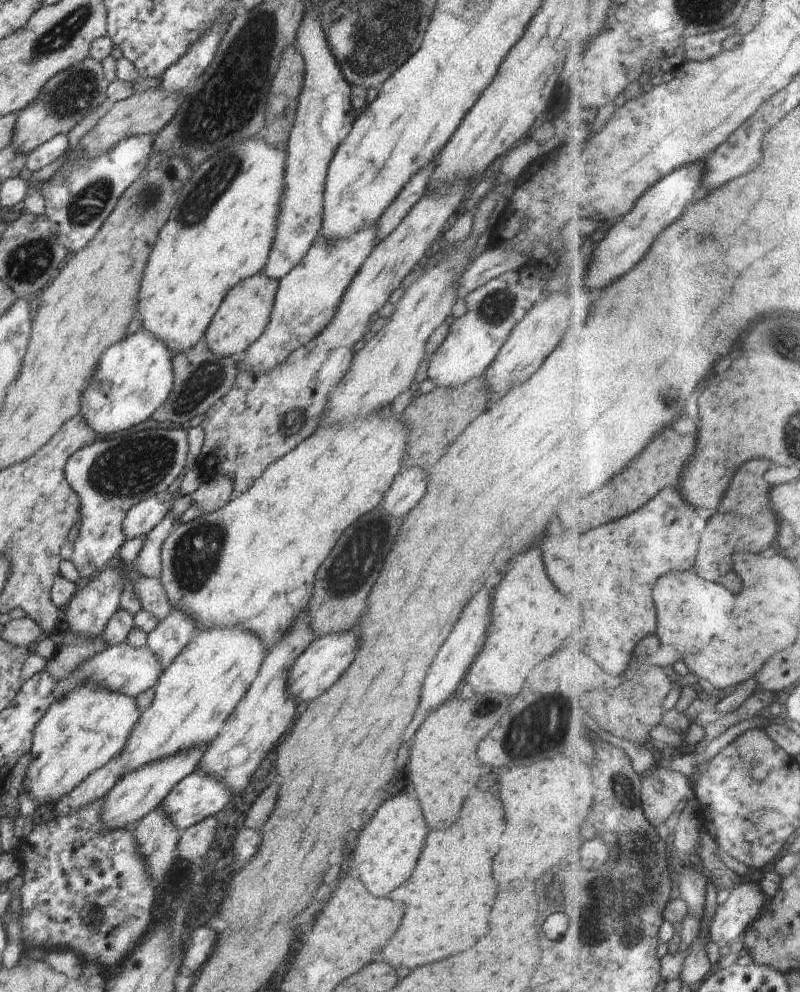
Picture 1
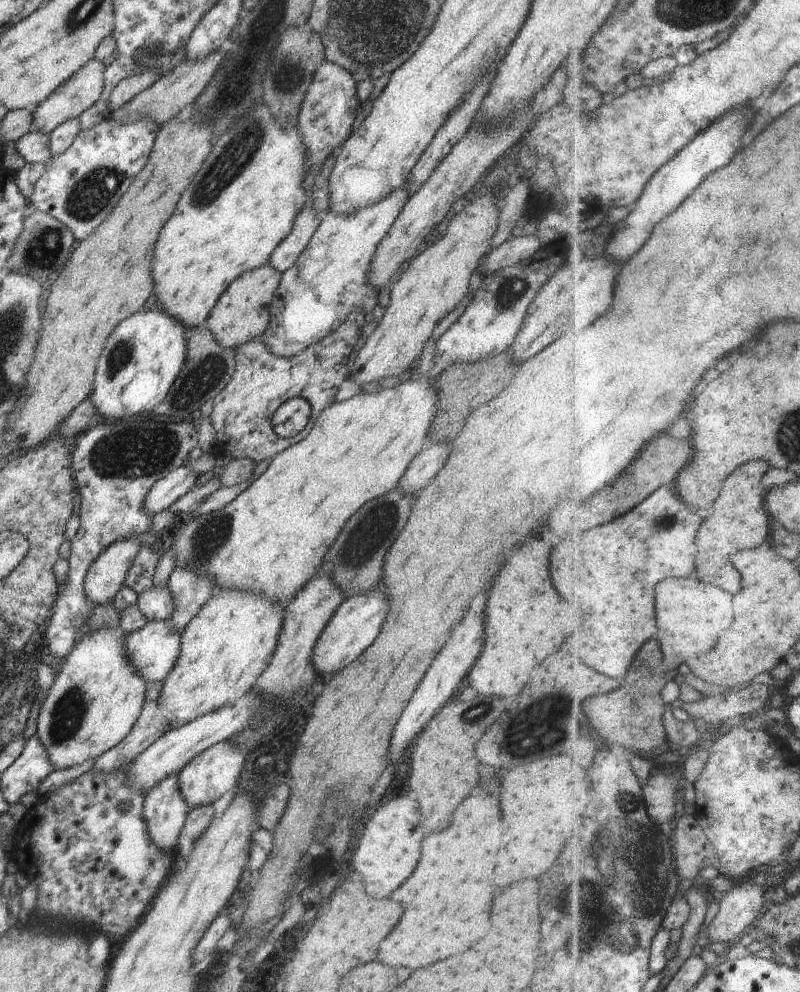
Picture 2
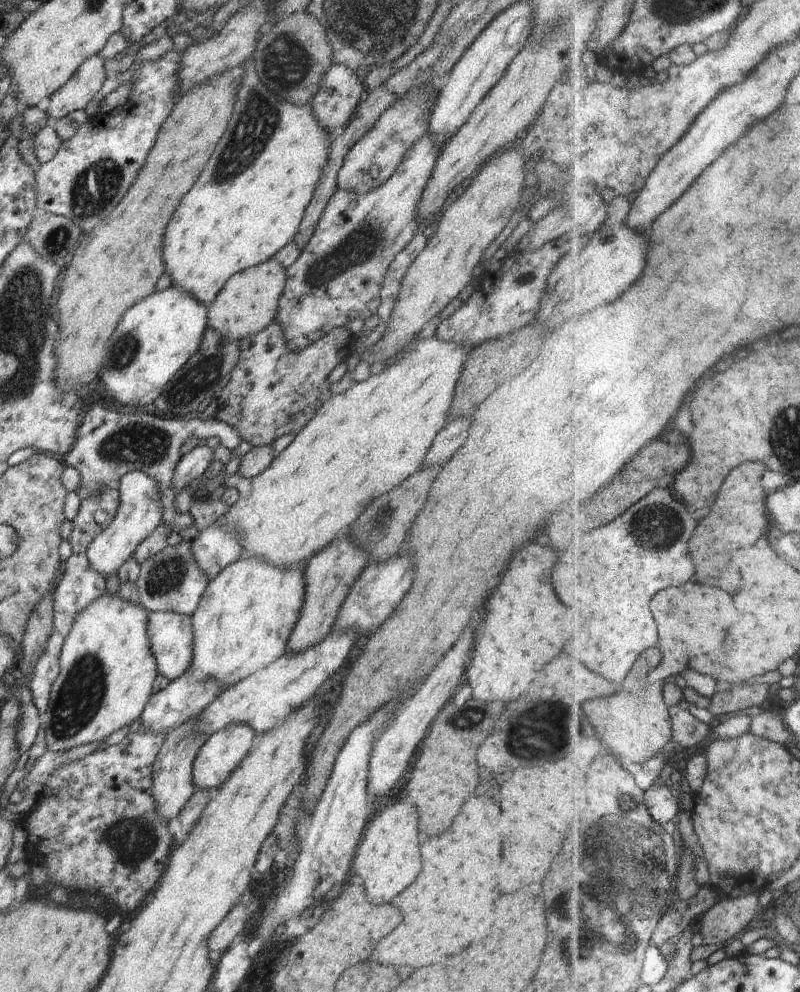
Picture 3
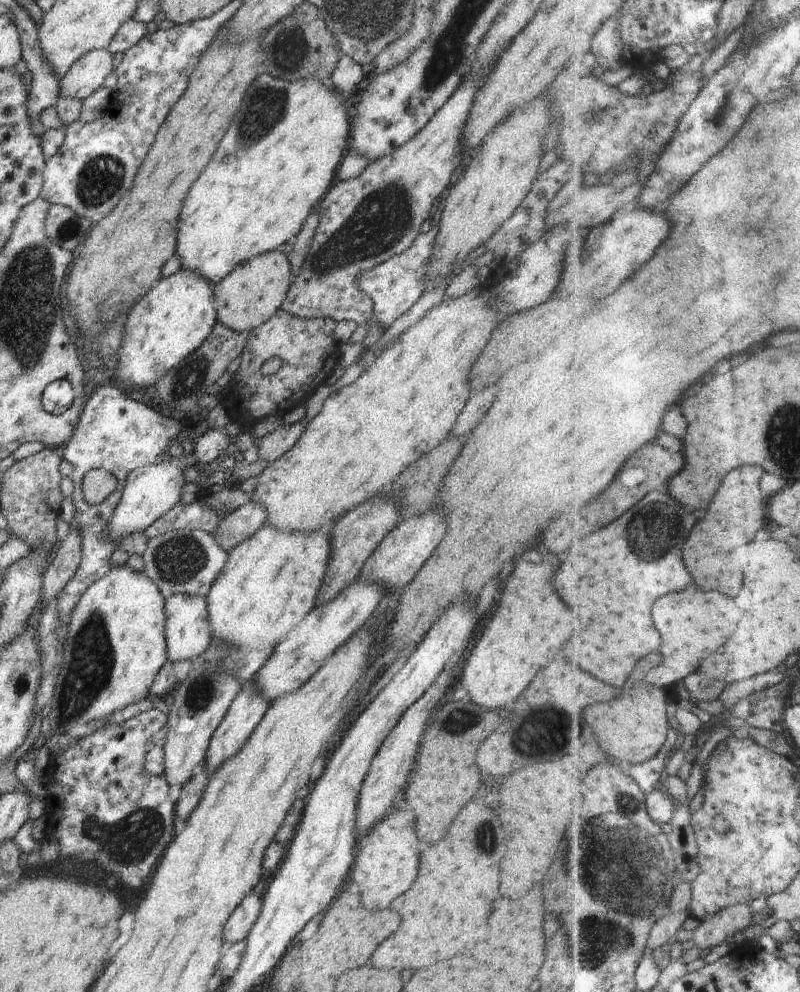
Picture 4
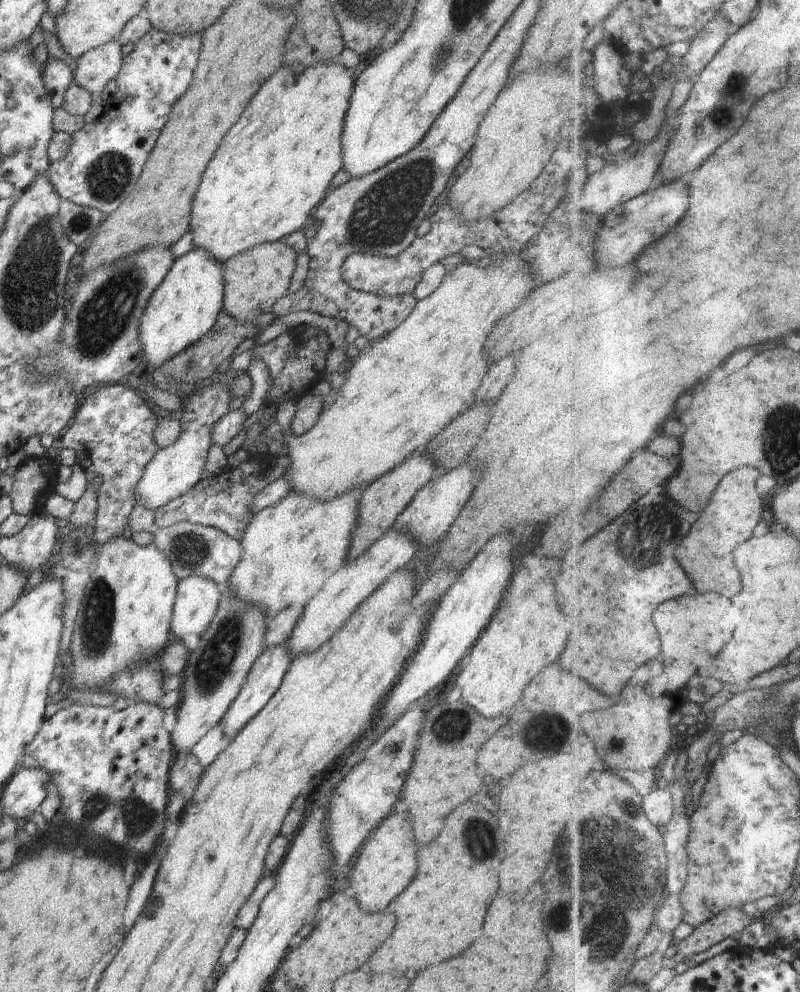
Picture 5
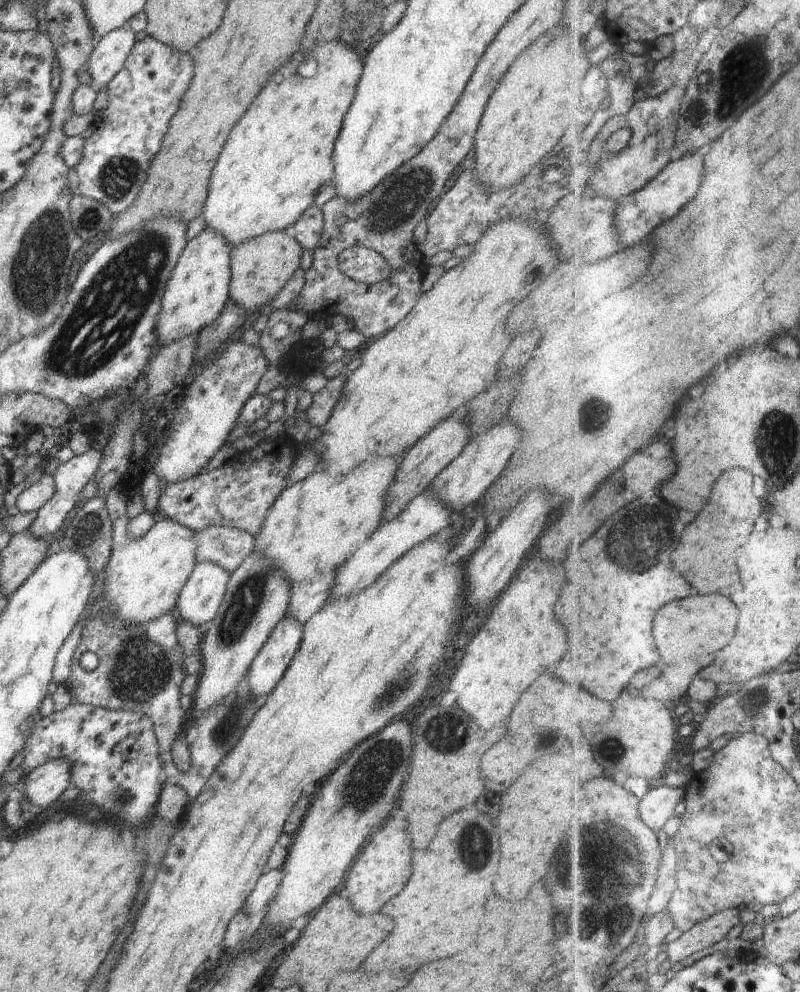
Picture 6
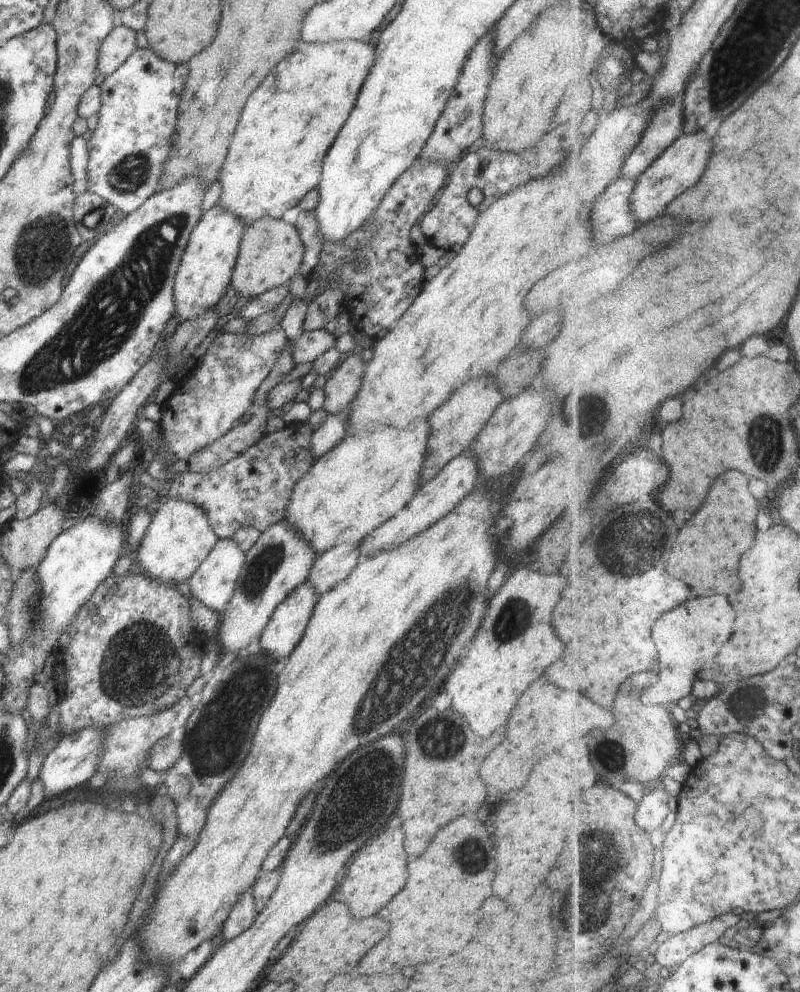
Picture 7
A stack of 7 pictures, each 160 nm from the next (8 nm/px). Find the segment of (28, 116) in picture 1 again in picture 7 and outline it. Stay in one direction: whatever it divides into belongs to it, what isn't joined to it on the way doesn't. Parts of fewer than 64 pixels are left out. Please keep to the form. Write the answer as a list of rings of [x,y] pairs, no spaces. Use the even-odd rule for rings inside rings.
[[[118,23],[100,45],[98,73],[105,77],[112,74],[136,49],[136,31]]]

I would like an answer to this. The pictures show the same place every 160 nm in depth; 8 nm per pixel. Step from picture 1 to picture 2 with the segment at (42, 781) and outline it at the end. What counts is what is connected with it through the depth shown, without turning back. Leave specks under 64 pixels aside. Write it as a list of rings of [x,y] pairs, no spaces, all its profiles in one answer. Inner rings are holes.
[[[121,624],[111,627],[99,625],[97,629],[78,638],[68,656],[64,658],[63,666],[40,708],[35,735],[44,746],[54,771],[72,768],[86,760],[98,759],[121,744],[134,728],[146,702],[148,682],[140,678],[142,674],[130,664],[128,654],[124,652],[124,640],[128,636],[130,634],[122,632]]]

